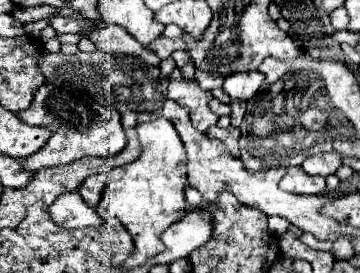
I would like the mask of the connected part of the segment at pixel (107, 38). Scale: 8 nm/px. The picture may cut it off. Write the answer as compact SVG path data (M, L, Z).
M106 25L100 31L92 31L90 39L104 53L126 53L142 59L146 65L152 65L152 67L158 67L162 61L150 47L136 43L134 37L124 27L118 27L118 25Z

